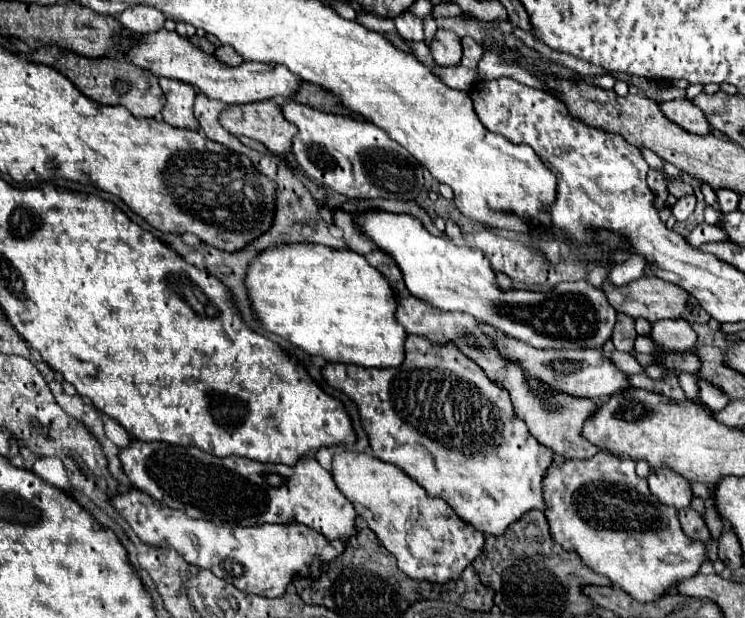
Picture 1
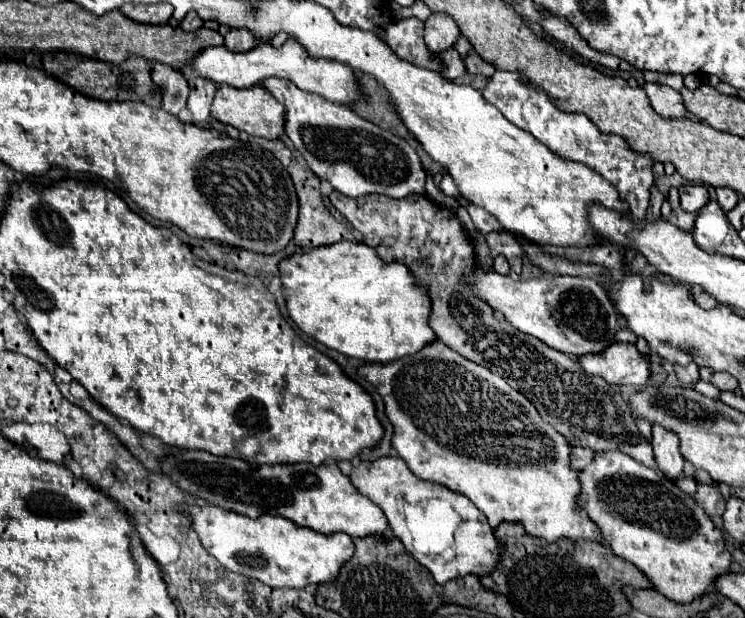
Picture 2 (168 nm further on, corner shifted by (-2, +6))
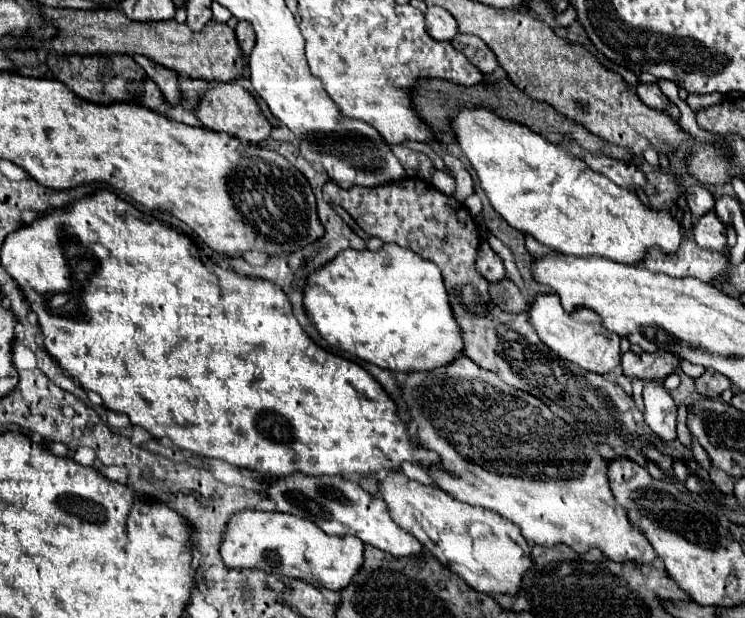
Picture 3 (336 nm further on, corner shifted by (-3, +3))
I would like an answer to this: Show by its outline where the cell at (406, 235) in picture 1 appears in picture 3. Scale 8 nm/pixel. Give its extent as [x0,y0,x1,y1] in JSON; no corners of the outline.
[528,293,620,375]

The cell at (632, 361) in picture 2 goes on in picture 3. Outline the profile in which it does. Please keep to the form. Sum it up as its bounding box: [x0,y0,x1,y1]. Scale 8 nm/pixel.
[620,351,678,381]

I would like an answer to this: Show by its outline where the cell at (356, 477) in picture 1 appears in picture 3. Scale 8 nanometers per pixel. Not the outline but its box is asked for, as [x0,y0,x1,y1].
[378,471,532,595]

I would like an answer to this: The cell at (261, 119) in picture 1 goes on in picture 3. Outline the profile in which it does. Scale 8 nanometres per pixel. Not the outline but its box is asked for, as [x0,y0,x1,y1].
[196,83,272,143]

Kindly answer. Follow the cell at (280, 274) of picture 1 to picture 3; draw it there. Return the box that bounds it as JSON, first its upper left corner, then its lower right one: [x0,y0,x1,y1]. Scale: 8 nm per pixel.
[304,245,464,373]

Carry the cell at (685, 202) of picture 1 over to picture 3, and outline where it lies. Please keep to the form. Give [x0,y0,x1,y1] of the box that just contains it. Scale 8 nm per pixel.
[686,185,714,221]

